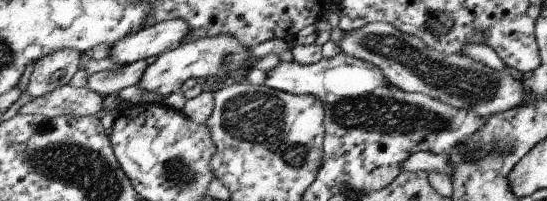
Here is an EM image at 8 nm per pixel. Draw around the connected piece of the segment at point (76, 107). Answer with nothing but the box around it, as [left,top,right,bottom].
[20,84,102,118]

